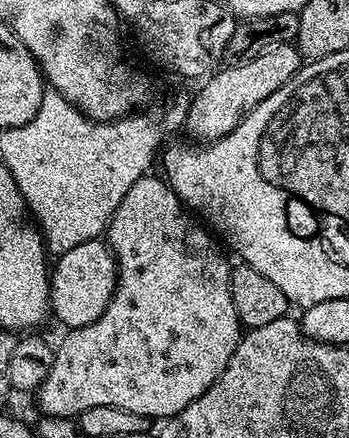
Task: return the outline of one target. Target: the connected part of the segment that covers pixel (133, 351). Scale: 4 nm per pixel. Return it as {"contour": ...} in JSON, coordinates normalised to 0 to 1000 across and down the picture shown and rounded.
{"contour":[[[436,395],[415,397],[410,409],[384,413],[372,441],[350,450],[350,463],[338,468],[338,477],[327,477],[327,495],[312,505],[304,530],[304,553],[321,568],[321,584],[332,589],[332,658],[315,678],[315,696],[304,696],[304,715],[292,715],[281,733],[258,733],[258,742],[244,747],[203,749],[192,758],[195,767],[172,785],[166,781],[158,785],[155,833],[143,833],[143,856],[132,861],[132,870],[120,870],[109,895],[120,934],[115,938],[126,947],[160,947],[166,954],[221,952],[241,936],[269,927],[327,927],[330,934],[421,947],[436,961],[450,957],[479,961],[521,934],[533,934],[544,916],[579,906],[579,897],[590,897],[590,888],[602,888],[602,879],[625,870],[636,842],[648,842],[659,815],[670,815],[670,797],[688,783],[693,763],[693,740],[670,705],[670,687],[659,669],[665,610],[659,598],[653,600],[656,584],[630,582],[628,568],[619,566],[622,548],[582,516],[573,521],[559,509],[564,507],[559,498],[539,500],[536,489],[542,491],[542,484],[499,441],[499,432],[481,425],[467,406],[444,409]]]}

